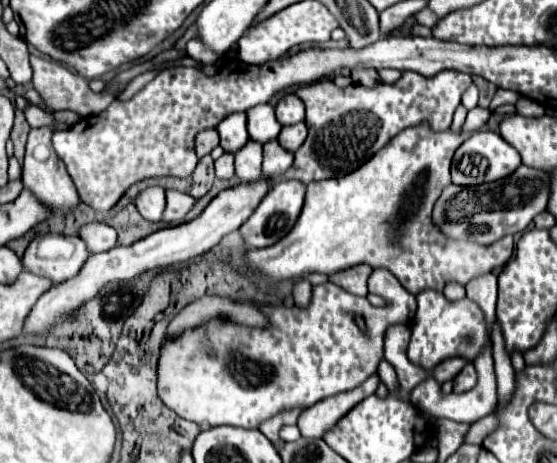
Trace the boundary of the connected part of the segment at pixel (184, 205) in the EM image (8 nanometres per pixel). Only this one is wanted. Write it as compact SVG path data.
M168 190L166 192L166 210L164 210L162 220L170 222L170 224L180 224L184 220L184 216L190 210L194 210L194 204L196 204L196 200L190 194Z

